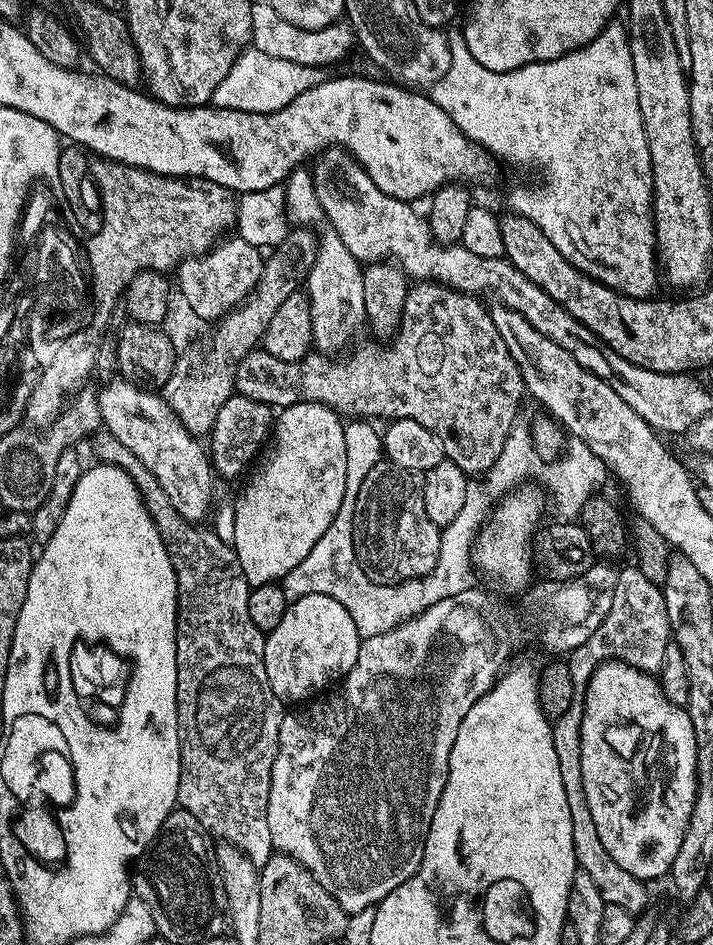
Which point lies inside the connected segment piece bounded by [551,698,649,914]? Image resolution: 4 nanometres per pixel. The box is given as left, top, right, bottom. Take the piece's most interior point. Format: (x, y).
(618, 887)

